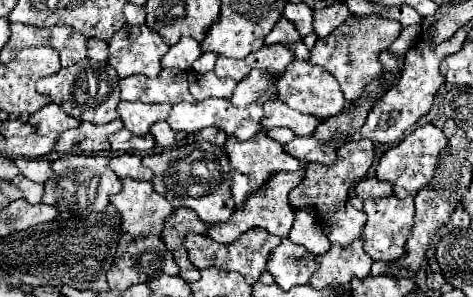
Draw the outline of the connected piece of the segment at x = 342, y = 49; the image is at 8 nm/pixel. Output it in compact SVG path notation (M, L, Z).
M351 16L351 20L347 20L347 24L339 26L329 36L317 38L317 42L311 50L309 62L319 64L327 72L331 72L341 84L345 100L353 102L363 94L365 86L371 80L375 80L383 74L383 66L379 62L379 52L389 48L389 44L399 36L399 32L401 32L401 28L399 28L399 24L395 24L395 20L383 20L381 16Z

